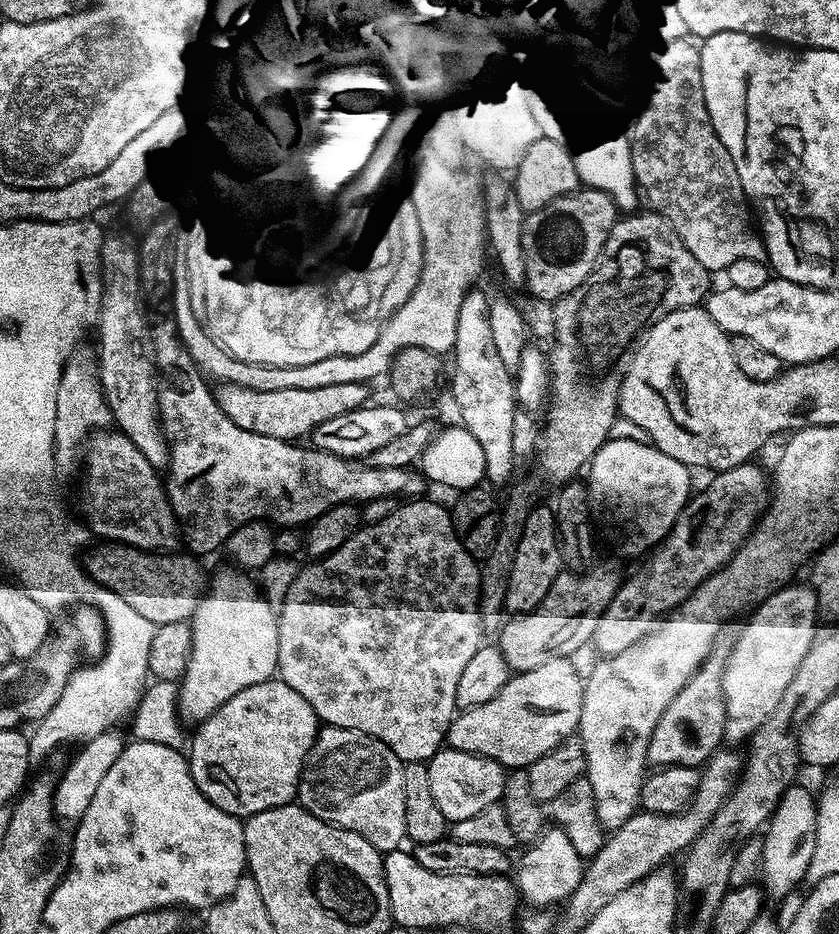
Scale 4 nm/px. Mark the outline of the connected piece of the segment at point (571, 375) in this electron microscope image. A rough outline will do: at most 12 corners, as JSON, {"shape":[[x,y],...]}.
{"shape":[[667,222],[556,317],[540,476],[575,480],[613,435],[643,333],[705,303]]}

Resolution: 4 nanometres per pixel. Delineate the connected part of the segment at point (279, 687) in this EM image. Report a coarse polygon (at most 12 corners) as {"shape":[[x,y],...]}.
{"shape":[[273,678],[186,748],[200,793],[247,818],[297,799],[321,727]]}

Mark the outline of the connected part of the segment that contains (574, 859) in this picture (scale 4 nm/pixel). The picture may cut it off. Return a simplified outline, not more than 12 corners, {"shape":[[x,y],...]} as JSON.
{"shape":[[545,827],[514,868],[537,909],[567,901],[585,857],[561,828]]}

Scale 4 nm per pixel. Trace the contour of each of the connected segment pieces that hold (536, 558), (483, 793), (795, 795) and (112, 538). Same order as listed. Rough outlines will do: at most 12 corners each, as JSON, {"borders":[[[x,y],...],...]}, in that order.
{"borders":[[[528,513],[505,609],[533,612],[562,571],[556,514]],[[444,746],[426,763],[449,822],[499,804],[508,772]],[[793,786],[763,833],[762,888],[797,891],[814,854],[817,801]],[[119,430],[82,452],[86,527],[101,541],[178,544],[165,485]]]}

